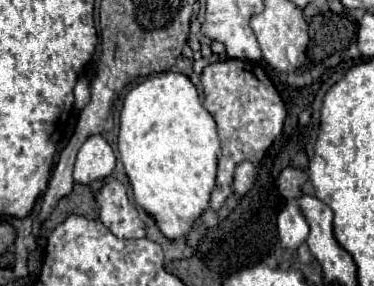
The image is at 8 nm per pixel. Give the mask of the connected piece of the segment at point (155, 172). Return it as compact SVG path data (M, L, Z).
M158 73L138 83L124 99L120 113L118 151L124 163L136 203L146 209L158 229L170 239L188 235L200 215L208 209L210 193L216 185L216 165L220 157L220 139L212 115L202 107L192 81L182 73Z

